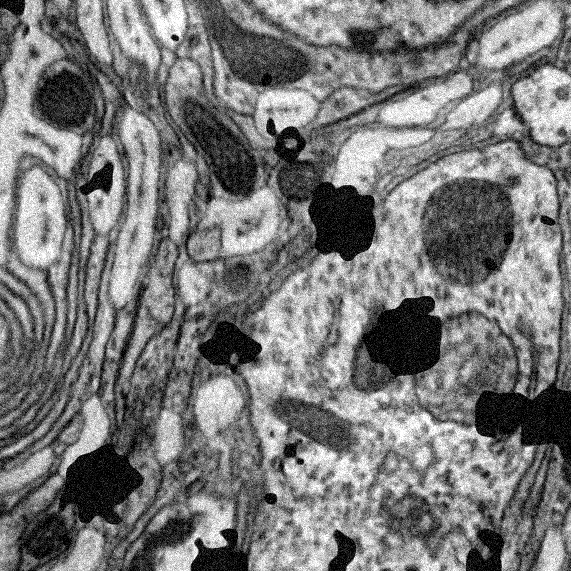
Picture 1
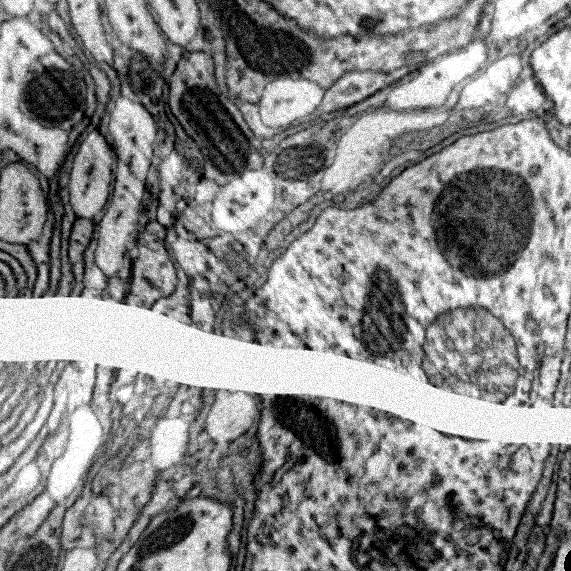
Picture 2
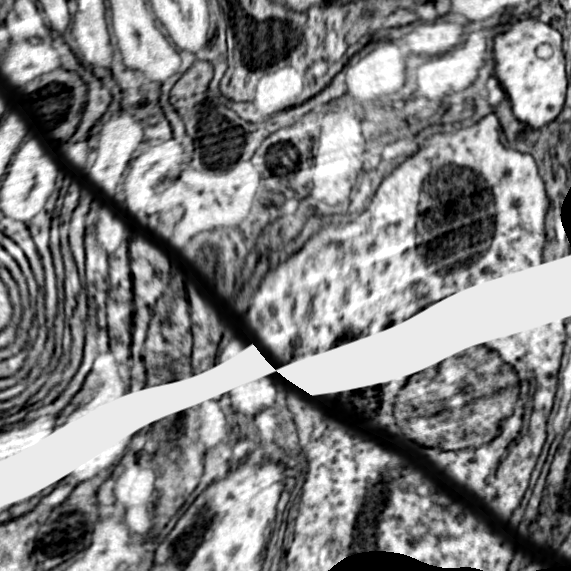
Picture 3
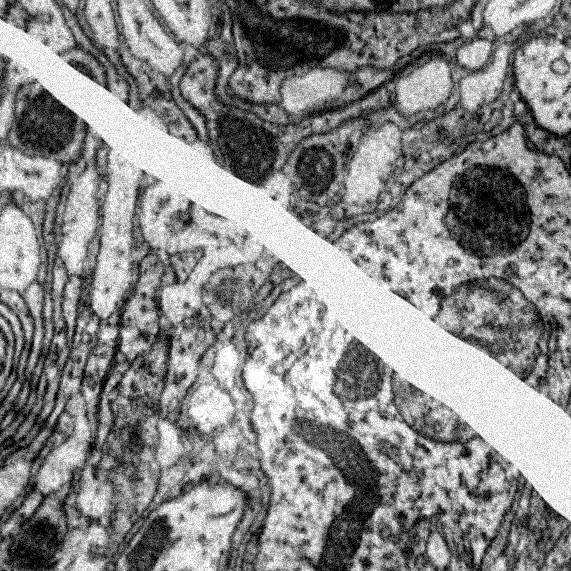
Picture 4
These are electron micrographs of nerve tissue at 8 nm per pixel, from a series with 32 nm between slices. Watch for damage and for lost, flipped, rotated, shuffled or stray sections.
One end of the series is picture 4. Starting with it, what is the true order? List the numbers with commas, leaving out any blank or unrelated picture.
4, 3, 1, 2

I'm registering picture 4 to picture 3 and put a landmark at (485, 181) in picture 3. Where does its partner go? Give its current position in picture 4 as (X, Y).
(517, 180)

